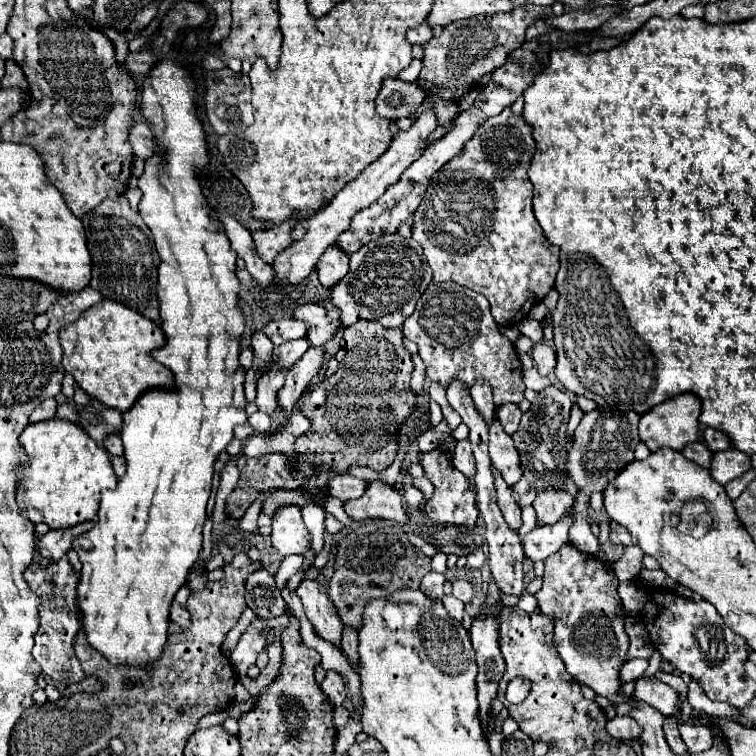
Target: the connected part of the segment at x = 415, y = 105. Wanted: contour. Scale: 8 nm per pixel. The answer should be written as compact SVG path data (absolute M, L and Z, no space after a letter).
M386 78L382 82L382 90L376 98L376 112L384 118L396 120L404 118L410 112L420 112L426 94L418 82L404 82L400 78Z

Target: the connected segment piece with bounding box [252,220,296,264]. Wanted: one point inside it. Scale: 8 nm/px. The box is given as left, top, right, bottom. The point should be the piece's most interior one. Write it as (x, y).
(268, 244)

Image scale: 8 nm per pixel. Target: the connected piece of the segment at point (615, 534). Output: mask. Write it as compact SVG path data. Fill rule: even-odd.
M610 522L610 528L612 528L612 534L610 534L610 540L614 544L622 544L622 546L628 546L628 544L636 544L636 540L628 534L626 528L622 528L620 524L614 524Z

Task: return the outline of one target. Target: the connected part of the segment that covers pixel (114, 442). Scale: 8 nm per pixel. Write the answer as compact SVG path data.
M108 436L108 440L104 440L104 448L106 448L106 452L112 454L112 456L122 456L122 454L124 454L120 436Z

